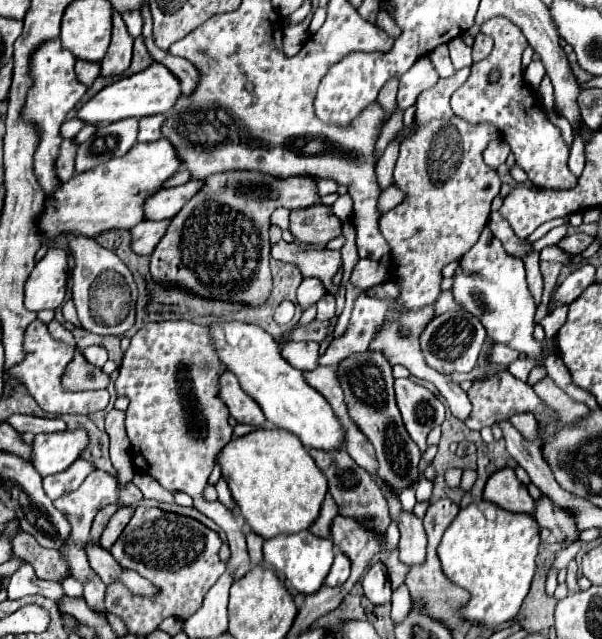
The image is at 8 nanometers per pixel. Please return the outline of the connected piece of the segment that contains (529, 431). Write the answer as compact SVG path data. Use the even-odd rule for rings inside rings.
M515 414L513 418L511 418L511 424L527 438L527 440L535 440L535 424L537 424L537 420L535 420L535 416L531 416L531 414Z

